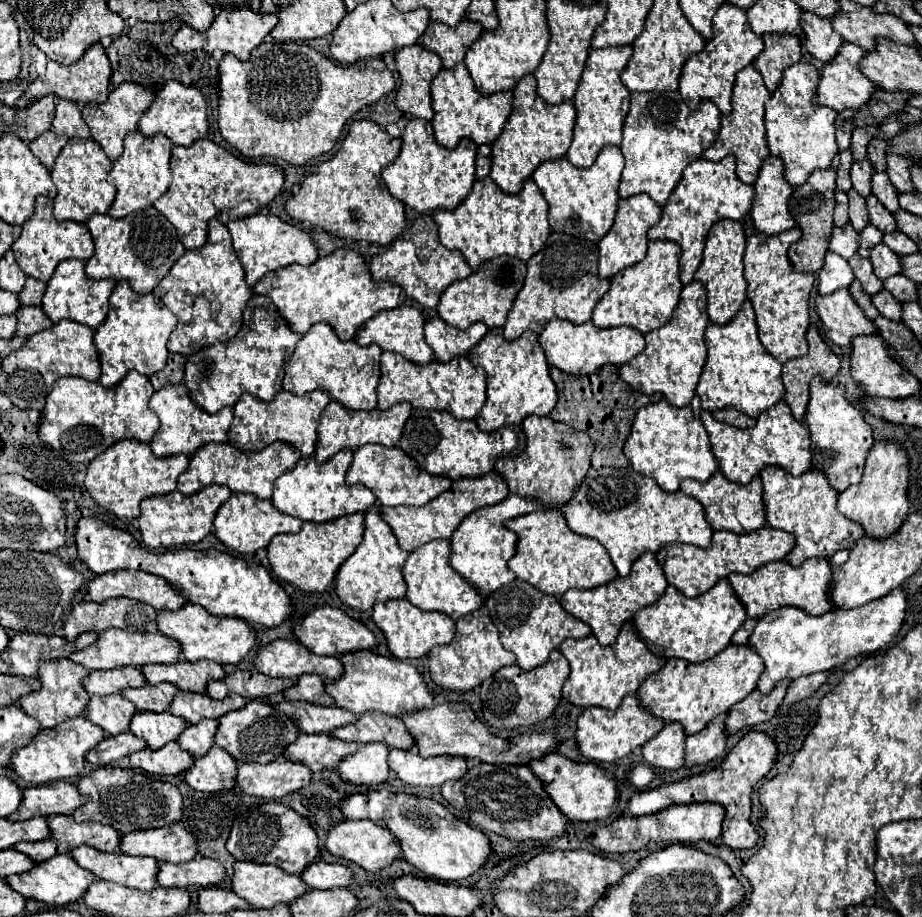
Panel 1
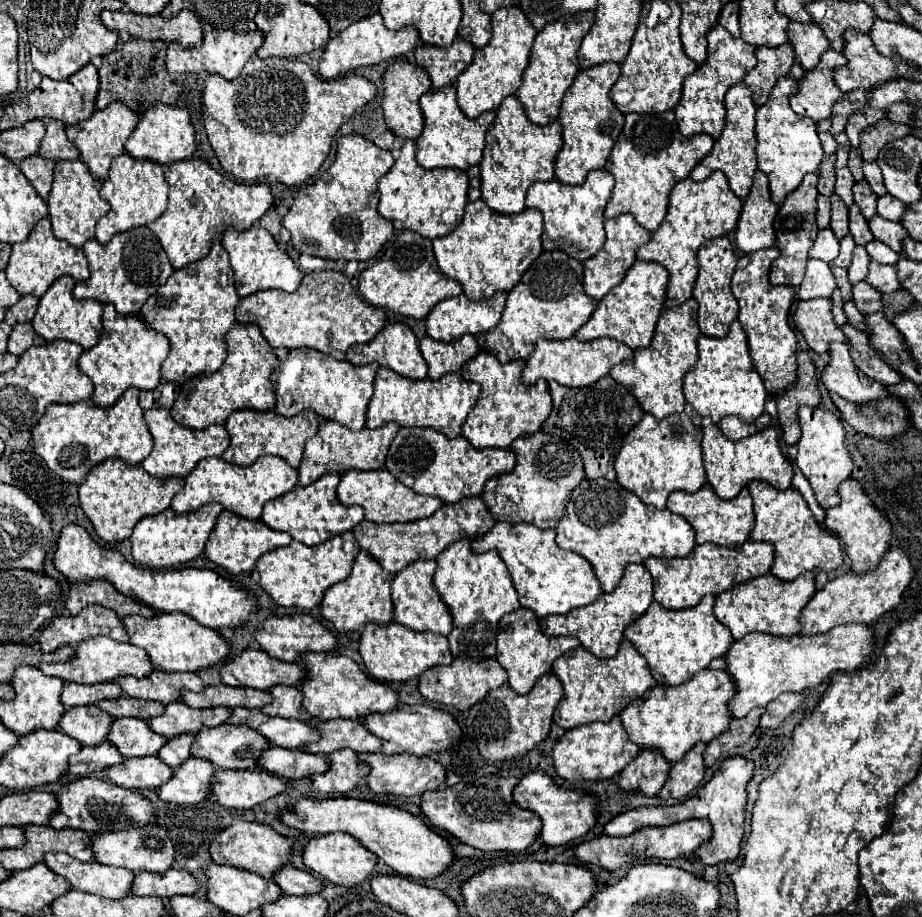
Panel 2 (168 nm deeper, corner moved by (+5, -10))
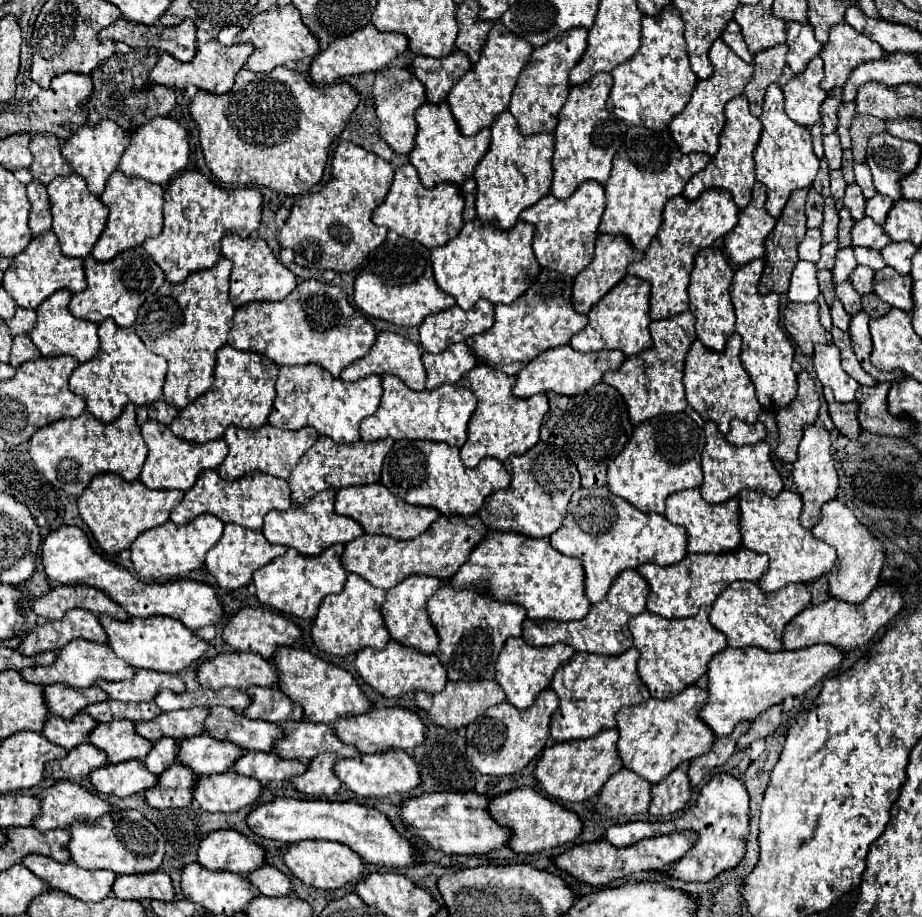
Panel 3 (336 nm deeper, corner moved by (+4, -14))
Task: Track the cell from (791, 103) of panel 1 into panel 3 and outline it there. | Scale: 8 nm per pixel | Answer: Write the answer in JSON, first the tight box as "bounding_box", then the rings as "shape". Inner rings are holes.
{"bounding_box":[755,84,819,218],"shape":[[[771,84],[765,92],[763,100],[763,112],[759,116],[763,124],[761,140],[755,148],[755,170],[757,170],[757,180],[765,184],[767,188],[767,212],[773,218],[779,218],[783,212],[785,202],[789,200],[791,192],[799,188],[807,188],[813,184],[817,172],[819,172],[819,158],[813,152],[813,142],[809,128],[803,128],[795,124],[785,108],[783,108],[783,90],[777,84]]]}

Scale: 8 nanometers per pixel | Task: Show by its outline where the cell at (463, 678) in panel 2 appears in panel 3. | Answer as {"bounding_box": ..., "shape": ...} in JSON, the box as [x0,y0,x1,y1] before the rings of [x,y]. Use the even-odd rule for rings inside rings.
{"bounding_box":[415,680,505,728],"shape":[[[473,680],[473,682],[447,682],[445,690],[431,694],[431,692],[423,692],[419,690],[415,694],[415,702],[419,708],[423,708],[425,712],[429,712],[431,720],[439,726],[445,728],[461,728],[467,726],[469,722],[473,722],[479,714],[483,714],[483,710],[487,710],[493,704],[499,704],[505,700],[503,688],[495,682],[495,680]]]}

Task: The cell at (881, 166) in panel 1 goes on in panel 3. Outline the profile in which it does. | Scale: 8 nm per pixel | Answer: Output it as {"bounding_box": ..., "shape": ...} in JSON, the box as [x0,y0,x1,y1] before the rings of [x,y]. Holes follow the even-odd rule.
{"bounding_box":[841,148,855,184],"shape":[[[851,148],[843,150],[843,166],[841,166],[843,174],[845,174],[845,182],[851,184],[855,182],[855,176],[853,176],[853,154],[851,154]]]}

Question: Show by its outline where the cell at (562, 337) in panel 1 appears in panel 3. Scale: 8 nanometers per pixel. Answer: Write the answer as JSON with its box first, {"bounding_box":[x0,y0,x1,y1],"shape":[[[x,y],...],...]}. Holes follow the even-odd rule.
{"bounding_box":[513,344,625,398],"shape":[[[569,344],[563,348],[549,348],[535,356],[519,374],[517,384],[513,392],[519,398],[529,398],[539,392],[557,392],[565,396],[575,396],[585,390],[589,390],[593,384],[597,384],[605,372],[617,370],[625,360],[625,354],[619,350],[603,350],[603,352],[577,352]]]}

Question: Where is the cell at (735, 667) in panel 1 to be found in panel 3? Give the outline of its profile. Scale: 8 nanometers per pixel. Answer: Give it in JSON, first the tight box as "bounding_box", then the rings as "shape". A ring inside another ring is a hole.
{"bounding_box":[617,686,715,784],"shape":[[[687,686],[669,700],[645,700],[637,706],[625,706],[617,712],[619,742],[617,750],[625,768],[637,772],[651,784],[661,782],[679,764],[693,760],[711,750],[715,734],[699,718],[701,708],[707,704],[709,692],[697,686]]]}

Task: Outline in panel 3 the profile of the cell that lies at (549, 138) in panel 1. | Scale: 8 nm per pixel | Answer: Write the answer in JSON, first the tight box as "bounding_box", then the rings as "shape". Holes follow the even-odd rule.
{"bounding_box":[477,110,553,230],"shape":[[[505,110],[491,124],[491,146],[483,160],[477,164],[477,218],[495,226],[509,230],[519,220],[519,214],[533,206],[537,200],[551,192],[551,158],[553,158],[553,134],[533,134],[525,136],[519,132],[515,116]]]}

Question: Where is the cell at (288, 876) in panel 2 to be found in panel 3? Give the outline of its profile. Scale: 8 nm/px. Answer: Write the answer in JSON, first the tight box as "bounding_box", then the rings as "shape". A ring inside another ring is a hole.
{"bounding_box":[249,864,291,896],"shape":[[[263,864],[259,870],[251,872],[249,882],[253,882],[259,888],[259,892],[263,892],[265,896],[289,896],[291,894],[291,878],[269,864]]]}

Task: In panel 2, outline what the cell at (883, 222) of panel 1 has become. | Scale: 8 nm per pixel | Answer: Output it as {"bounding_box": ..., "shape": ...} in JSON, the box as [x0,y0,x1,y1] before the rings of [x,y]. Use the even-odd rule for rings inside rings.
{"bounding_box":[850,204,874,246],"shape":[[[856,204],[850,206],[850,234],[852,234],[854,242],[860,246],[866,246],[868,242],[874,240],[874,236],[870,234],[866,218],[862,218],[862,212],[858,210]]]}

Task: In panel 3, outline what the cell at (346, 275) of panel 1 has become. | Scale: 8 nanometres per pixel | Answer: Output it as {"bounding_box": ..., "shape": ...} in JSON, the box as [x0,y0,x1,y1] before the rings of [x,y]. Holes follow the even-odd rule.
{"bounding_box":[227,280,377,378],"shape":[[[303,280],[283,302],[249,302],[237,308],[227,344],[237,350],[263,352],[279,366],[321,364],[335,378],[357,358],[363,358],[377,338],[375,326],[363,312],[353,308],[341,286],[323,280]]]}

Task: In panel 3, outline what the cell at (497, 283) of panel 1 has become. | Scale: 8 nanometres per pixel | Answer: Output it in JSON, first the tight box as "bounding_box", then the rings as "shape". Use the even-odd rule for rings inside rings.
{"bounding_box":[419,300,495,352],"shape":[[[479,300],[467,312],[459,306],[453,306],[451,310],[431,314],[423,320],[419,328],[421,344],[427,352],[443,352],[455,342],[467,340],[471,336],[481,334],[483,330],[489,330],[493,326],[493,316],[495,306],[487,300]]]}

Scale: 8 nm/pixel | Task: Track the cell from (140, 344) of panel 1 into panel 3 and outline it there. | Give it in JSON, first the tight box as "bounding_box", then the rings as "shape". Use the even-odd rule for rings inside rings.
{"bounding_box":[69,318,167,422],"shape":[[[111,318],[99,324],[99,338],[101,348],[97,356],[79,364],[69,378],[69,388],[85,398],[87,410],[95,418],[101,422],[113,422],[119,418],[127,402],[141,406],[163,398],[163,382],[167,372],[167,360],[163,356],[149,352],[133,328],[119,328]]]}

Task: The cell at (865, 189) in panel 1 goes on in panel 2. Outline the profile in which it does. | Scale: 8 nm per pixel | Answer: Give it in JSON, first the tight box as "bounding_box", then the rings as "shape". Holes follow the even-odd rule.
{"bounding_box":[834,168,854,206],"shape":[[[840,168],[836,170],[836,184],[834,184],[834,192],[844,200],[846,206],[852,206],[852,186],[854,186],[854,178],[850,174],[848,168]]]}

